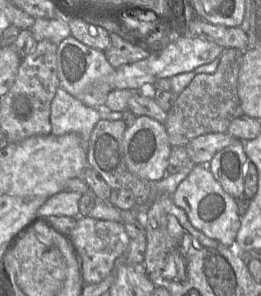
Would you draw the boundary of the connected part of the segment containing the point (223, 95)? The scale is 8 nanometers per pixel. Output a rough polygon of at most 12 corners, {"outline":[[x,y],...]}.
{"outline":[[225,48],[197,74],[164,123],[171,147],[226,133],[243,115],[243,52]]}

